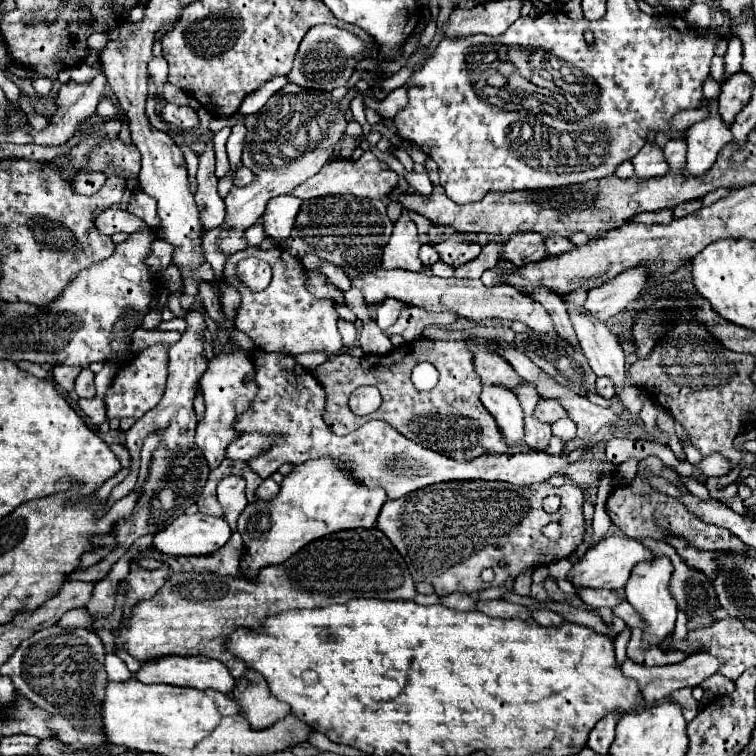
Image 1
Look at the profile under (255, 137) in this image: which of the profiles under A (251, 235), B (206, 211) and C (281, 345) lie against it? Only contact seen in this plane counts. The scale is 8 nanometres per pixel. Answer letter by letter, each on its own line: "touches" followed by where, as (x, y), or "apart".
A: touches (247, 229)
B: touches (225, 211)
C: touches (236, 253)

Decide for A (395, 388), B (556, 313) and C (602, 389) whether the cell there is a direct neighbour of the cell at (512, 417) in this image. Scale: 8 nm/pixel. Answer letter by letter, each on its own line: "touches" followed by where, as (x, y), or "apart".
A: touches (496, 422)
B: apart
C: apart

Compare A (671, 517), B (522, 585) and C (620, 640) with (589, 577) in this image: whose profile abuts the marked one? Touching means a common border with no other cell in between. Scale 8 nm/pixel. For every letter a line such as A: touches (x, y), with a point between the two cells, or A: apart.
A: touches (629, 536)
B: apart
C: apart

